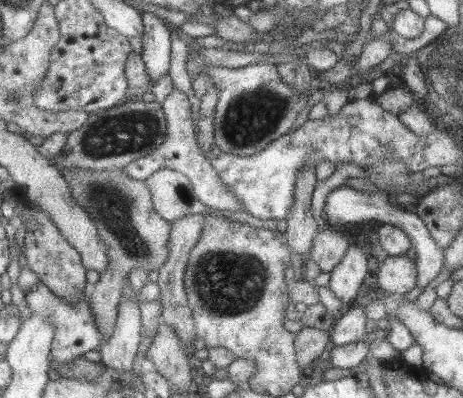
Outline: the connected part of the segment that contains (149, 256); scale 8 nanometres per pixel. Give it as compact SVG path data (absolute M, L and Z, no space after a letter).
M65 166L58 170L66 181L70 199L85 210L95 226L97 237L106 247L108 257L106 268L93 284L93 291L88 298L97 329L103 337L99 345L103 345L113 333L116 305L120 302L127 275L135 267L153 272L166 262L170 250L168 237L172 224L157 215L152 206L147 184L128 176L122 168L109 166L107 169L90 170Z

